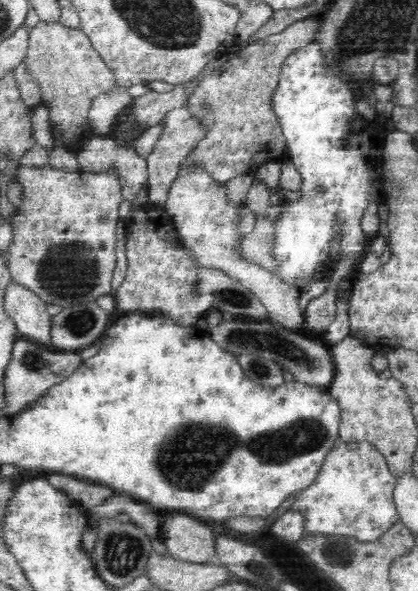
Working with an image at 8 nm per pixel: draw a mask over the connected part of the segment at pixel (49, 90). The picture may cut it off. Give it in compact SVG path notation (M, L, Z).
M38 22L37 26L29 31L29 47L23 63L26 65L26 72L33 76L34 82L40 84L38 89L42 93L41 104L47 108L53 136L63 136L67 138L67 144L78 145L88 142L93 135L100 135L90 129L88 110L98 96L114 91L117 84L114 81L114 73L110 72L110 67L102 61L102 57L94 52L94 47L84 31L80 28L67 28L60 22Z

